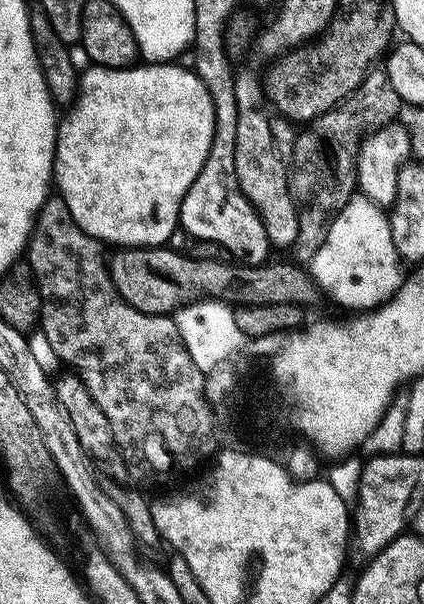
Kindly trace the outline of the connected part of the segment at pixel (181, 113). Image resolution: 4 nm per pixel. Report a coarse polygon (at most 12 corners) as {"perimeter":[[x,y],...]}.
{"perimeter":[[180,63],[92,65],[56,130],[74,223],[167,246],[214,139]]}

